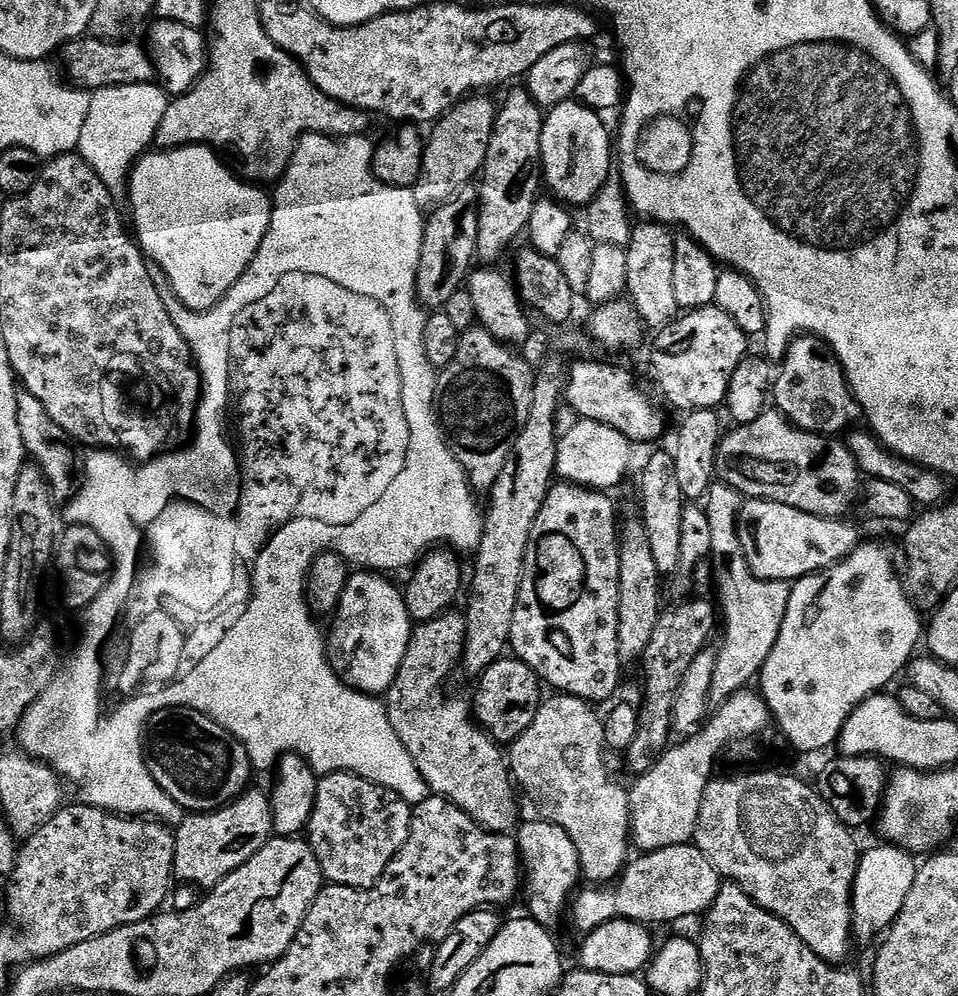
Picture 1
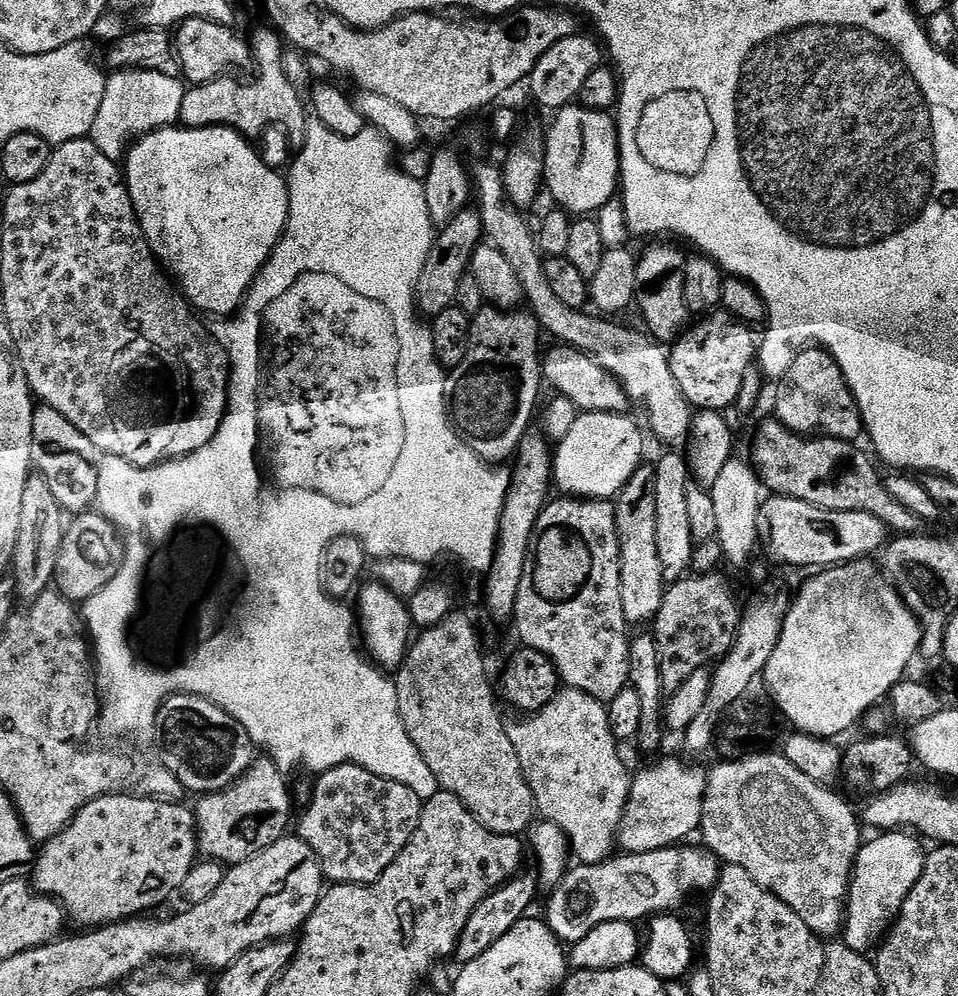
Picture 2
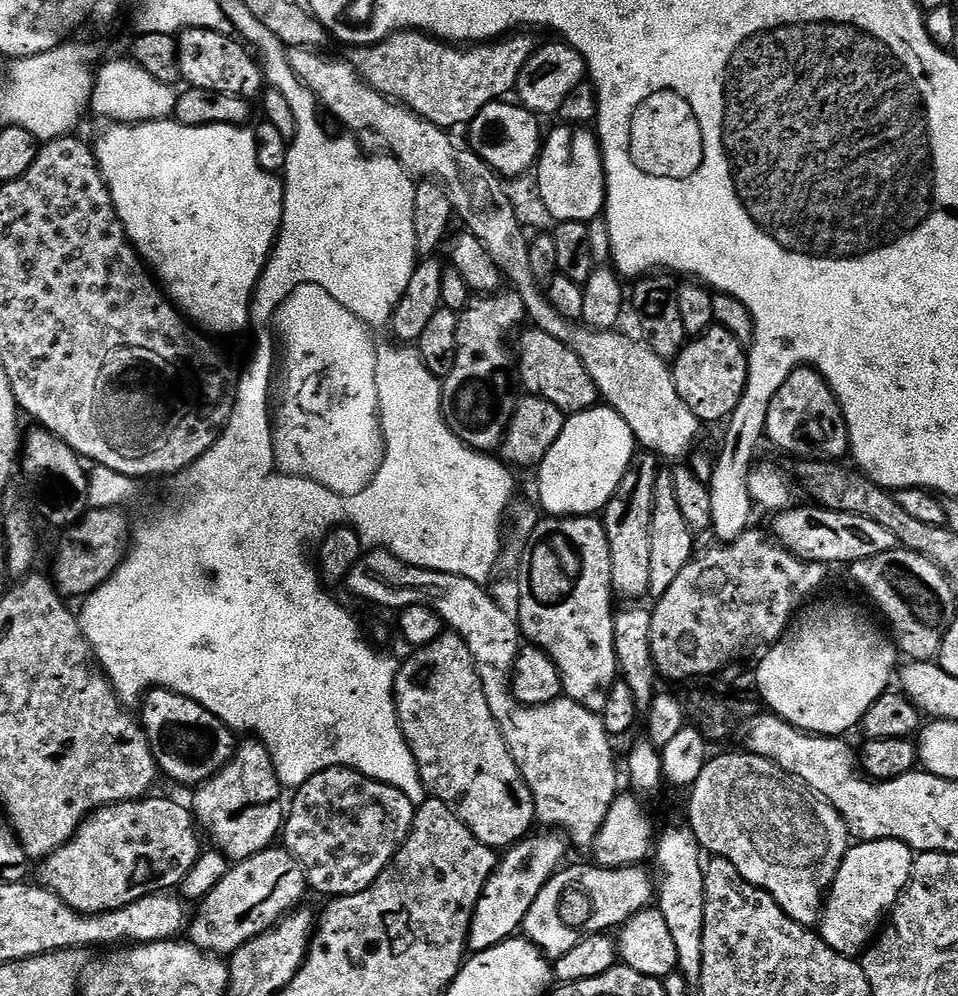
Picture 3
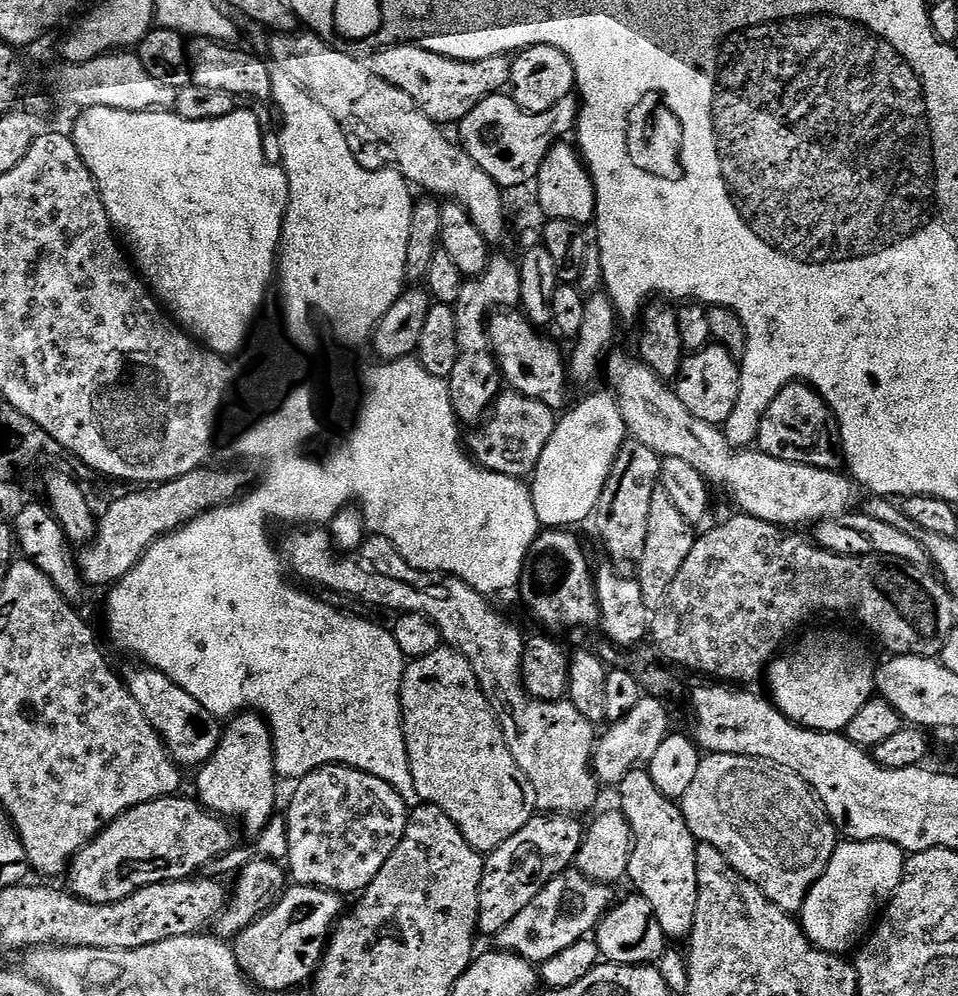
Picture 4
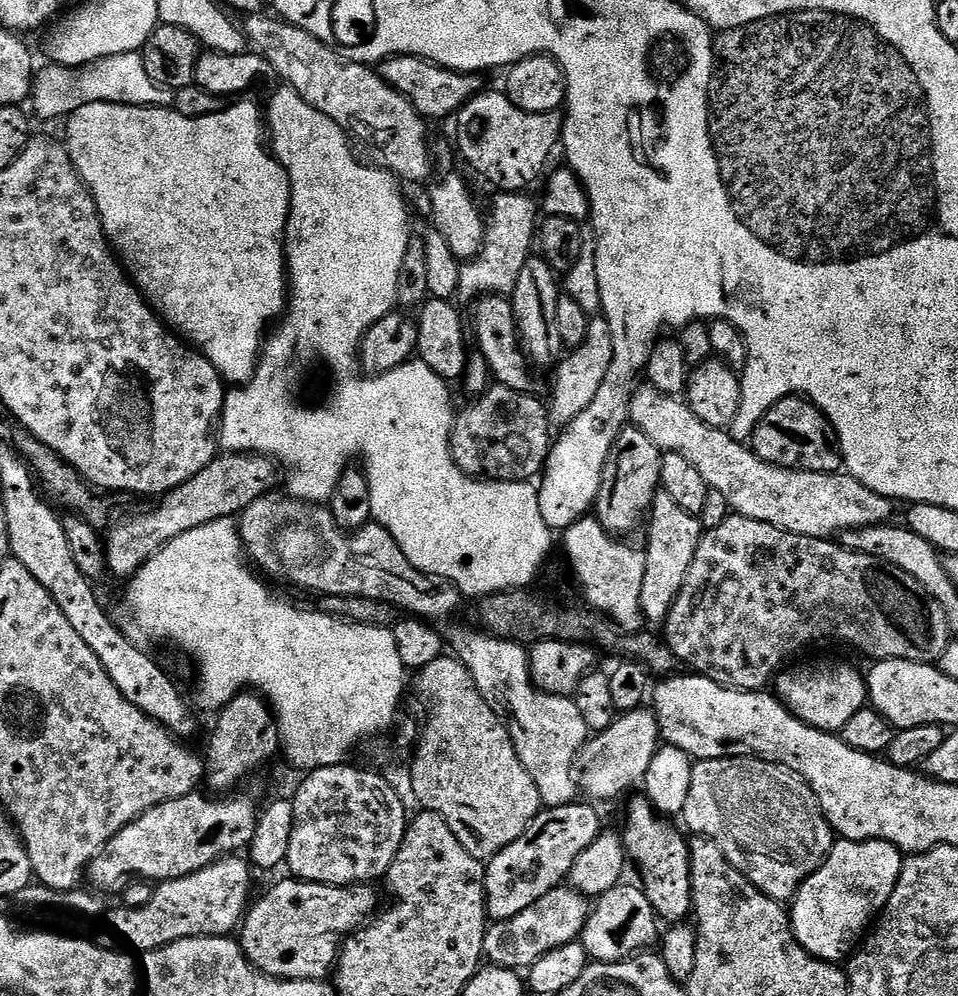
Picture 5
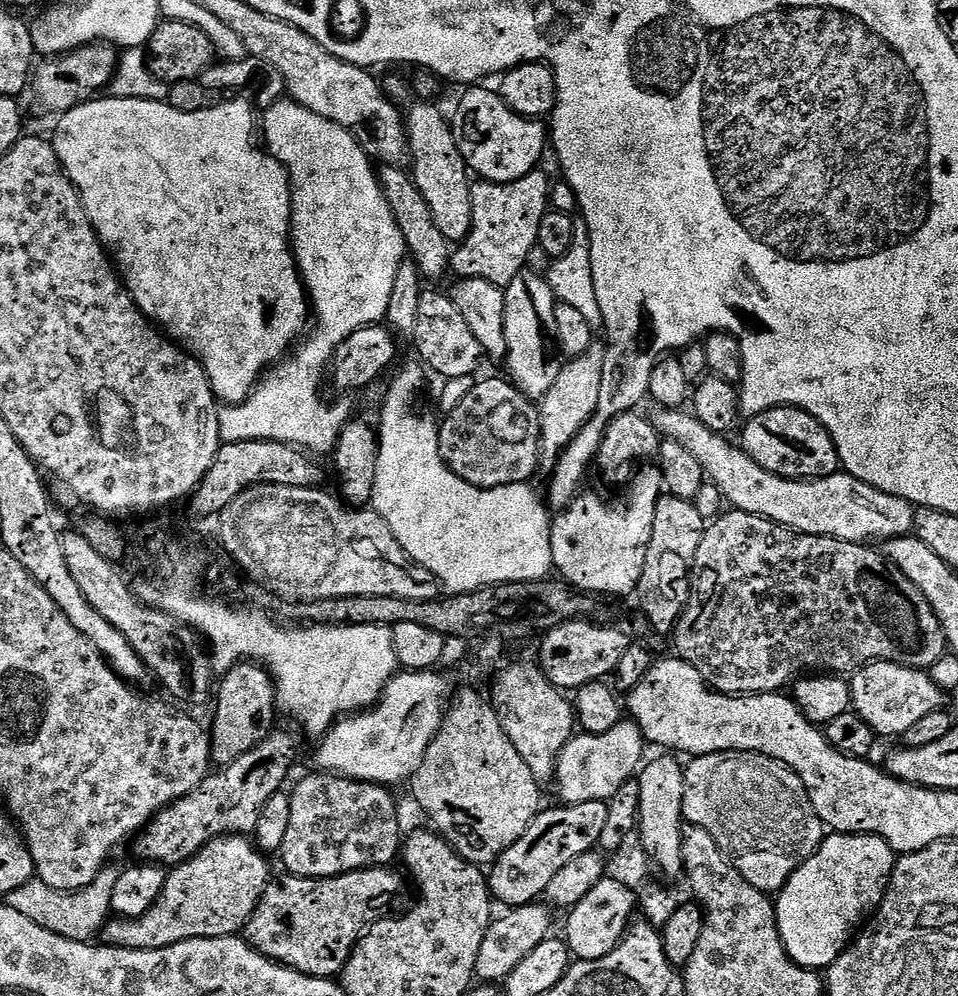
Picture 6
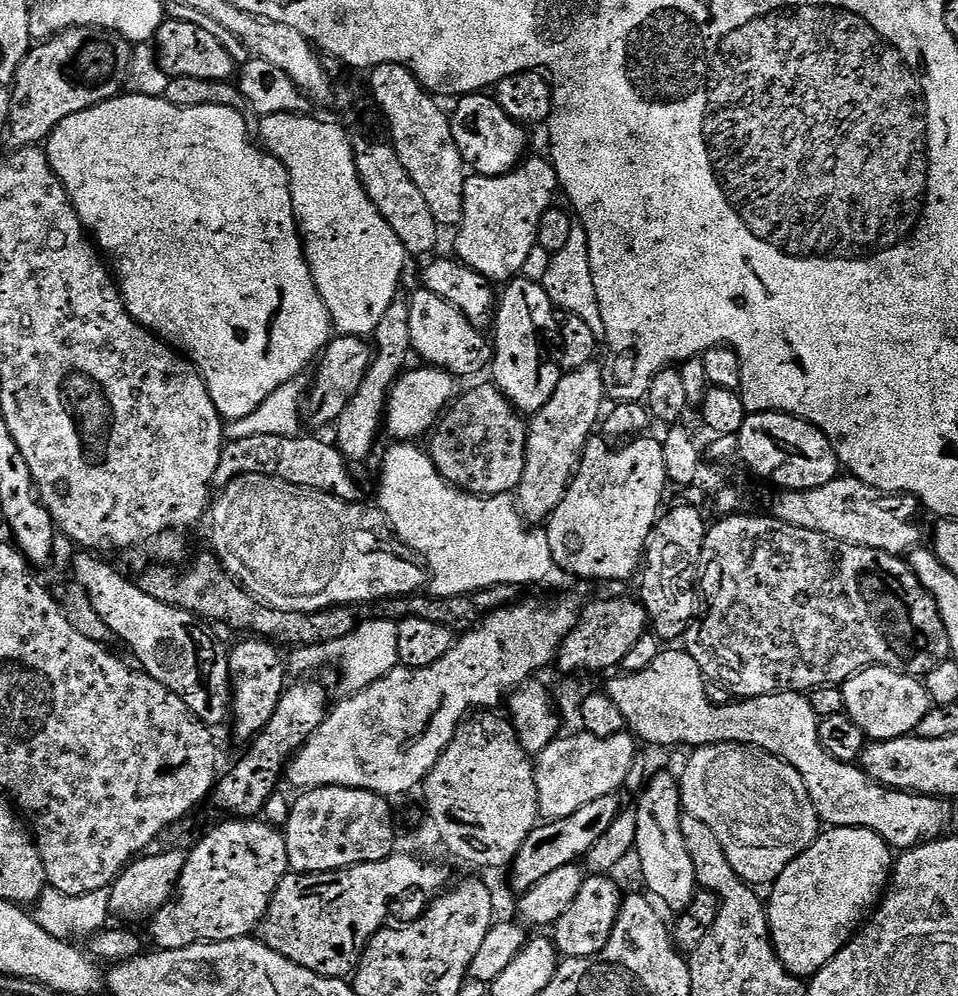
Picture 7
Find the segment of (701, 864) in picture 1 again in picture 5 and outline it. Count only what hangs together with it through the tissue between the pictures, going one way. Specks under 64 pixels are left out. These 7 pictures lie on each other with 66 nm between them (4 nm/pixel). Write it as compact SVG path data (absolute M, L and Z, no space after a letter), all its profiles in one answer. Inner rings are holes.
M571 886L551 888L534 906L522 910L512 920L493 923L484 935L484 955L492 966L528 970L535 960L550 954L558 946L566 946L581 939L590 911L589 897Z

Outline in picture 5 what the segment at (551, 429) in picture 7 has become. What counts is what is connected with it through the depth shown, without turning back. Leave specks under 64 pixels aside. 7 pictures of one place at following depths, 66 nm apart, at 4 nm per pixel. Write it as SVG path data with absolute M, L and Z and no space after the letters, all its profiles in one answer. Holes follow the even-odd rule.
M592 318L588 322L586 342L580 348L571 349L554 369L556 381L552 384L552 402L550 401L550 419L553 425L567 426L590 402L594 402L602 382L606 379L606 370L614 358L614 338L611 326L603 318Z

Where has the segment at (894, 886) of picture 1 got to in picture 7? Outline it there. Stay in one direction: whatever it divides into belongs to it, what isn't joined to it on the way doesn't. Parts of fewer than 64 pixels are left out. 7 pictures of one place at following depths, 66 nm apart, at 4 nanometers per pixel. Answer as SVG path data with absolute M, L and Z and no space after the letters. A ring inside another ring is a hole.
M833 828L821 831L816 841L811 844L799 856L794 858L794 862L790 862L790 866L786 866L786 870L782 870L782 874L771 885L772 897L767 897L766 907L768 909L768 928L772 932L772 945L776 947L776 956L784 963L784 968L791 976L799 976L801 978L811 978L816 973L821 972L831 960L840 952L846 938L851 937L865 923L866 917L873 911L874 906L879 905L889 883L890 873L894 867L894 852L884 839L874 830L866 830L865 828Z

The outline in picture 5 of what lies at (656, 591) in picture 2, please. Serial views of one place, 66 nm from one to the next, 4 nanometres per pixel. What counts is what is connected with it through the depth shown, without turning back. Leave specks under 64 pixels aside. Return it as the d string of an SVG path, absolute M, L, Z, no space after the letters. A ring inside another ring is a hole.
M626 426L618 434L606 458L594 505L595 519L599 520L602 527L612 533L613 537L627 537L627 532L632 532L640 523L640 527L645 523L656 493L661 491L660 475L664 455L662 449L641 428Z

